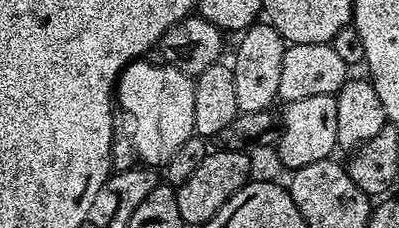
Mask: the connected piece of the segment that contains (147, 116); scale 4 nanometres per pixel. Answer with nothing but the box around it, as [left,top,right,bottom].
[116,59,196,167]

